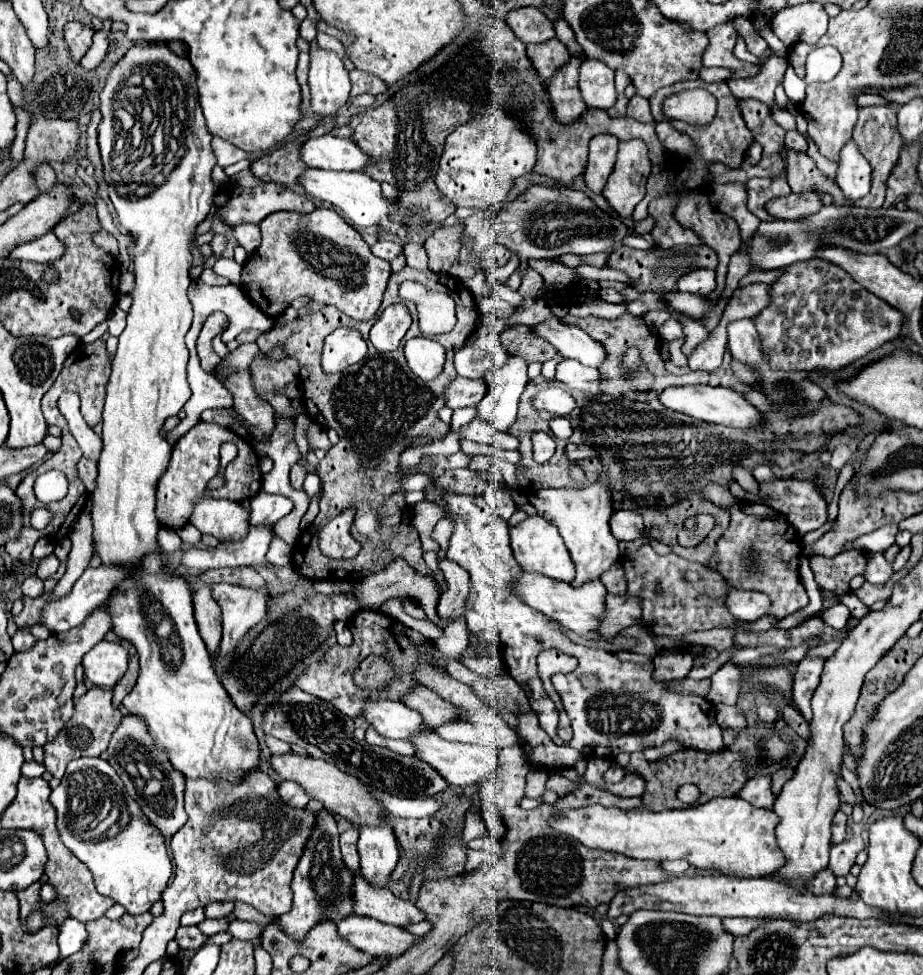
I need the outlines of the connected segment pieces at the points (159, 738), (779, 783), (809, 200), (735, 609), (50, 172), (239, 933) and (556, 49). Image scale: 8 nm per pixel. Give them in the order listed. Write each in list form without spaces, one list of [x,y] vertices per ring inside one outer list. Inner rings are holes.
[[[165,570],[161,576],[143,576],[143,572],[137,572],[131,576],[131,580],[125,580],[111,596],[109,612],[115,616],[113,632],[125,640],[129,640],[141,660],[141,672],[135,688],[129,692],[127,698],[123,698],[123,706],[127,714],[139,716],[145,720],[149,734],[155,740],[155,746],[165,750],[169,754],[169,760],[175,770],[179,770],[185,778],[207,778],[207,780],[227,780],[231,784],[245,780],[251,772],[259,770],[259,758],[261,748],[259,740],[253,730],[251,718],[247,718],[229,698],[227,690],[223,688],[215,668],[211,654],[207,652],[197,628],[195,618],[191,612],[191,592],[193,588],[183,580],[173,576],[173,572]],[[169,616],[173,622],[173,634],[169,638],[159,638],[155,634],[155,628],[161,618]]]
[[[781,766],[781,768],[771,776],[771,790],[773,790],[775,796],[781,792],[783,784],[785,784],[787,780],[791,780],[791,776],[793,776],[793,770],[789,770],[787,766]]]
[[[815,192],[789,194],[789,196],[769,200],[767,214],[781,218],[781,220],[797,220],[799,216],[809,216],[811,212],[817,212],[821,206],[823,204],[819,196],[815,196]]]
[[[731,590],[727,594],[725,606],[729,610],[729,614],[735,620],[743,620],[743,622],[753,622],[757,618],[761,618],[767,612],[767,596],[763,596],[761,592],[743,592],[743,590]]]
[[[43,164],[43,168],[35,170],[35,180],[37,180],[41,192],[49,192],[53,186],[59,184],[57,174],[55,174],[55,170],[49,164]]]
[[[233,920],[231,924],[229,924],[229,932],[235,936],[235,938],[239,938],[239,940],[253,940],[253,938],[257,938],[259,934],[261,934],[261,924],[257,924],[257,922],[241,922],[241,920]]]
[[[549,40],[547,44],[527,44],[527,56],[531,58],[535,70],[541,74],[545,84],[549,84],[551,76],[571,60],[571,54],[559,40]]]

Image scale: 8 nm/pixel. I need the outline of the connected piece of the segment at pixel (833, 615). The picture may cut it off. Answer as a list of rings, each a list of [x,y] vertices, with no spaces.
[[[837,604],[837,606],[833,606],[831,610],[827,610],[827,612],[823,614],[823,622],[829,624],[831,628],[835,628],[835,630],[845,628],[845,624],[847,624],[849,618],[851,618],[851,612],[849,612],[849,608],[845,608],[843,604]]]

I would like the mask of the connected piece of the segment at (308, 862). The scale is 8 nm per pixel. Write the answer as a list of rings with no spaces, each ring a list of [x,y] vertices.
[[[327,810],[319,812],[315,832],[313,832],[311,840],[305,844],[303,856],[295,868],[291,888],[295,894],[293,908],[291,908],[291,912],[275,918],[273,924],[279,924],[281,932],[285,932],[295,942],[303,942],[307,932],[323,920],[337,922],[337,920],[343,920],[353,914],[353,890],[351,890],[353,874],[351,874],[351,870],[347,870],[347,866],[341,858],[337,824]]]

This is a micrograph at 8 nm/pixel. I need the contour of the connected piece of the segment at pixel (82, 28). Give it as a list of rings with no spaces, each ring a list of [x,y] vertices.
[[[69,22],[65,26],[65,42],[67,42],[67,46],[71,50],[71,58],[75,62],[79,62],[83,58],[83,54],[89,50],[91,38],[93,38],[93,30],[81,22]]]

